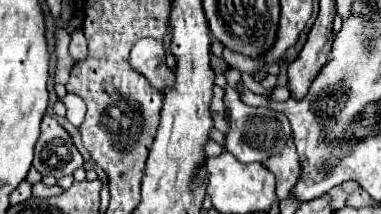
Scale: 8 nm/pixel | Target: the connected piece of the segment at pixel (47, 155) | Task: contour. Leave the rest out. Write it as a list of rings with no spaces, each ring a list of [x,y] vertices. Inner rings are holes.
[[[44,115],[40,139],[36,143],[34,167],[42,175],[66,177],[84,165],[84,157],[72,143],[68,131],[50,115]]]

